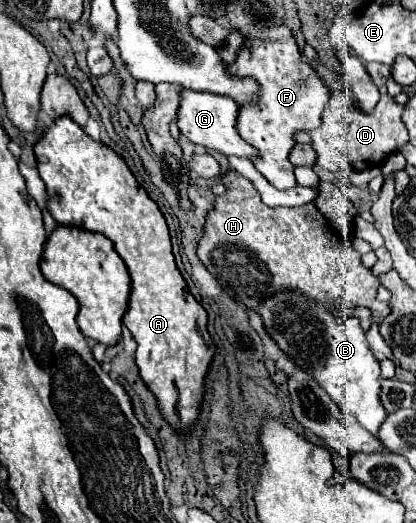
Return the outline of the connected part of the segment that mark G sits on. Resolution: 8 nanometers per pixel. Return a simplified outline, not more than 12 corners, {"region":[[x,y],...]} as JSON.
{"region":[[185,89],[177,111],[195,145],[253,161],[239,135],[239,105]]}

